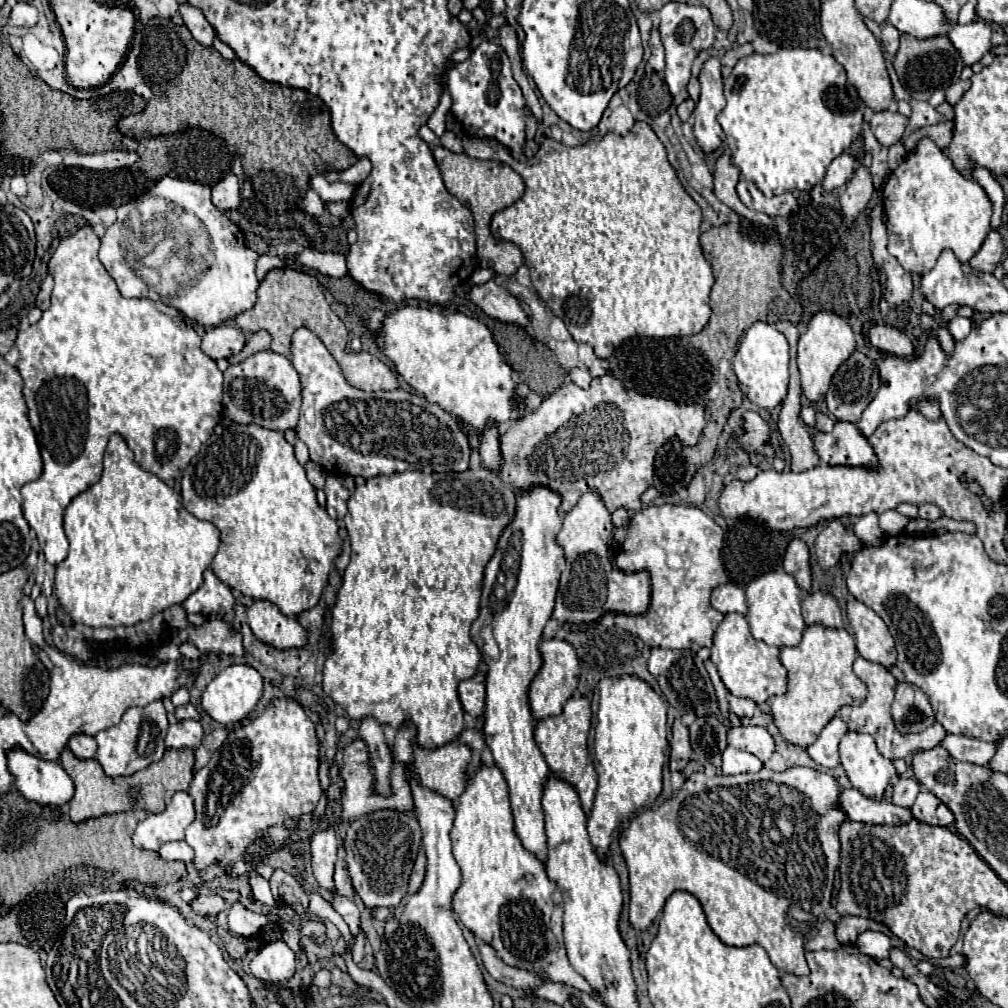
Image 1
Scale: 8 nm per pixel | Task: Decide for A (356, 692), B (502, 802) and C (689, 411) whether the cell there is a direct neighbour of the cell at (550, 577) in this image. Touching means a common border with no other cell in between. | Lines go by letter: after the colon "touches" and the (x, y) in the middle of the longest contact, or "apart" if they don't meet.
A: touches (484, 570)
B: touches (513, 817)
C: touches (550, 487)

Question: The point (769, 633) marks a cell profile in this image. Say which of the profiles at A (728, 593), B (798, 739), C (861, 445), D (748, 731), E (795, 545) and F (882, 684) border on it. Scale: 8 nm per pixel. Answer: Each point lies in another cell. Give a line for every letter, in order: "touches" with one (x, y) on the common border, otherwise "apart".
A: touches (746, 601)
B: touches (796, 644)
C: apart
D: apart
E: touches (794, 579)
F: apart

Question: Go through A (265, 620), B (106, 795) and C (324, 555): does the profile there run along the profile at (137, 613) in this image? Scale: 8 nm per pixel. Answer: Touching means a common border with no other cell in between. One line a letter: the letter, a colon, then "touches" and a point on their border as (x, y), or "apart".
A: apart
B: apart
C: touches (203, 520)

